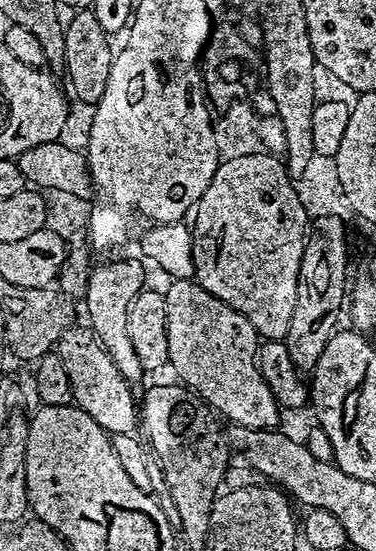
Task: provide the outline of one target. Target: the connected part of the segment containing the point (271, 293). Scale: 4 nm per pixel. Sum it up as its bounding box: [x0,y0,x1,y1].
[192,152,311,339]

